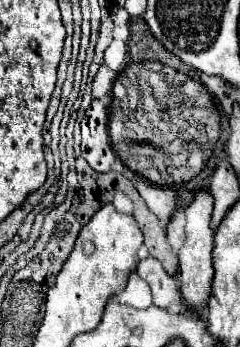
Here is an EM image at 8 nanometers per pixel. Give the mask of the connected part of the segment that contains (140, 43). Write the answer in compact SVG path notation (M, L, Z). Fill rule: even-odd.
M130 17L128 53L130 53L130 61L134 61L134 63L136 61L160 61L178 71L186 71L192 79L198 79L196 71L186 67L182 61L178 61L178 57L174 57L170 51L162 49L162 45L150 33L150 29L142 17Z

